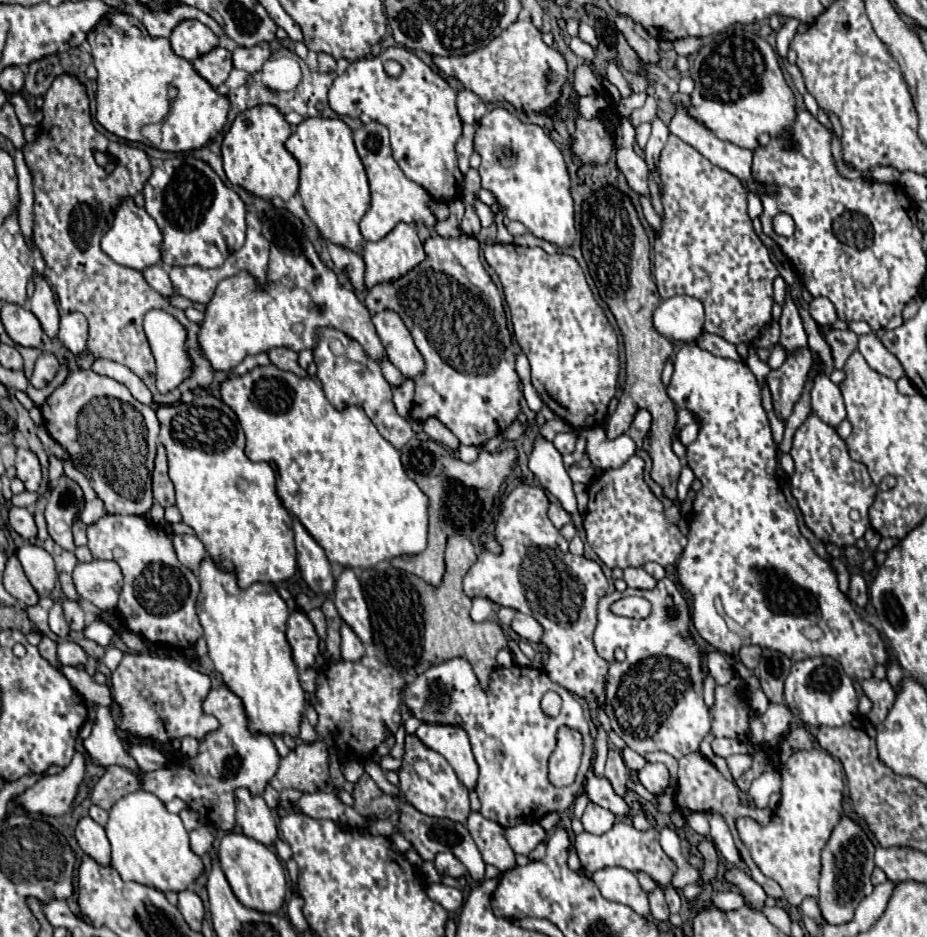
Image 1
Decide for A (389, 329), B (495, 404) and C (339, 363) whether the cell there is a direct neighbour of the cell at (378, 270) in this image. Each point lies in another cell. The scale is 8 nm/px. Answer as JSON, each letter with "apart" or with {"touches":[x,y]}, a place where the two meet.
{"A":"apart","B":{"touches":[405,274]},"C":"apart"}

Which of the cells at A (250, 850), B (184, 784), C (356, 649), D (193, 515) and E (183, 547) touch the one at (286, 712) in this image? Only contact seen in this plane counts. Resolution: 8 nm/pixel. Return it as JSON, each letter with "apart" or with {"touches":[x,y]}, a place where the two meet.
{"A":"apart","B":{"touches":[244,710]},"C":"apart","D":{"touches":[236,575]},"E":{"touches":[200,563]}}

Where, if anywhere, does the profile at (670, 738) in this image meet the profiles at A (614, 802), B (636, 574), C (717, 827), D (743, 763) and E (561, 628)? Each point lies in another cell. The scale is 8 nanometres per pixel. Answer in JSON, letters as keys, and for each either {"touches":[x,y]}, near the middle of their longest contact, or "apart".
{"A":"apart","B":{"touches":[644,589]},"C":"apart","D":"apart","E":{"touches":[596,626]}}

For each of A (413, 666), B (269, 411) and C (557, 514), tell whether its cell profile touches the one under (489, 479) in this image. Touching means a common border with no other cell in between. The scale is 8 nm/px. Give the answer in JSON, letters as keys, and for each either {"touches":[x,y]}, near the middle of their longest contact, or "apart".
{"A":{"touches":[444,560]},"B":{"touches":[427,509]},"C":"apart"}

